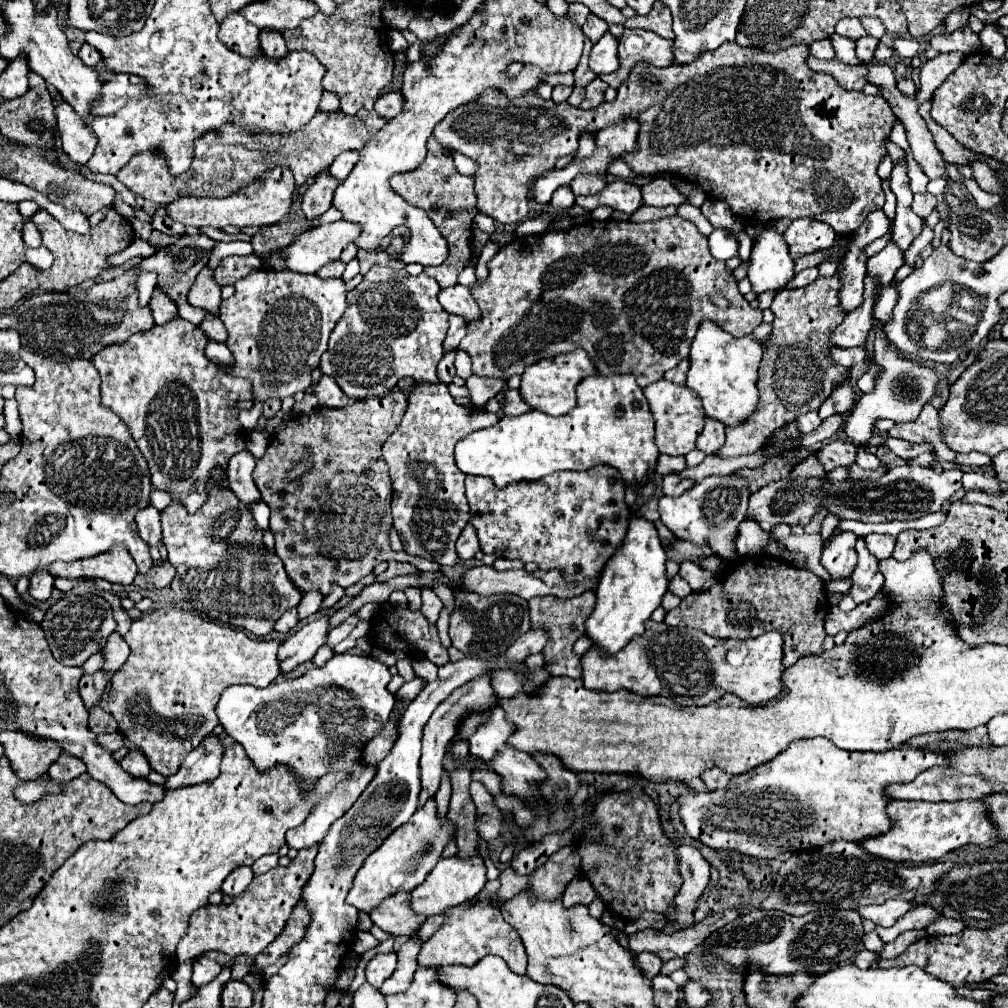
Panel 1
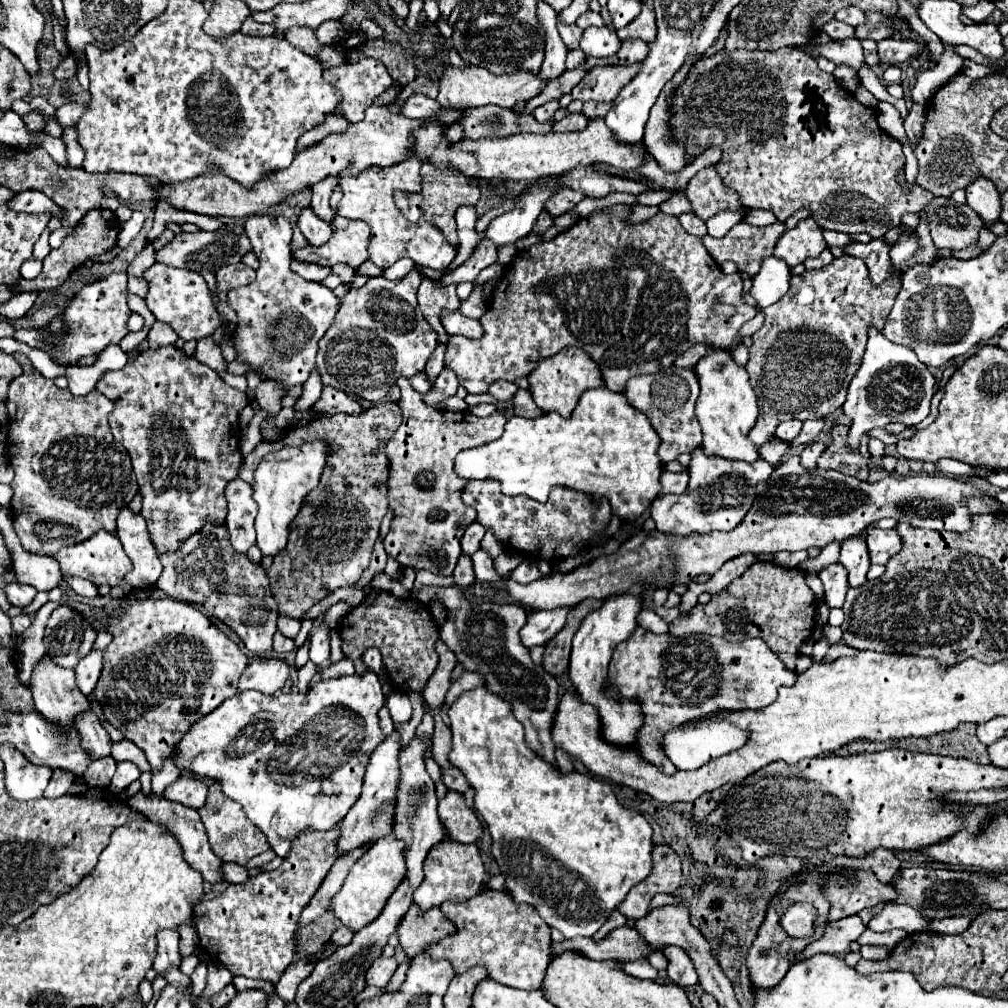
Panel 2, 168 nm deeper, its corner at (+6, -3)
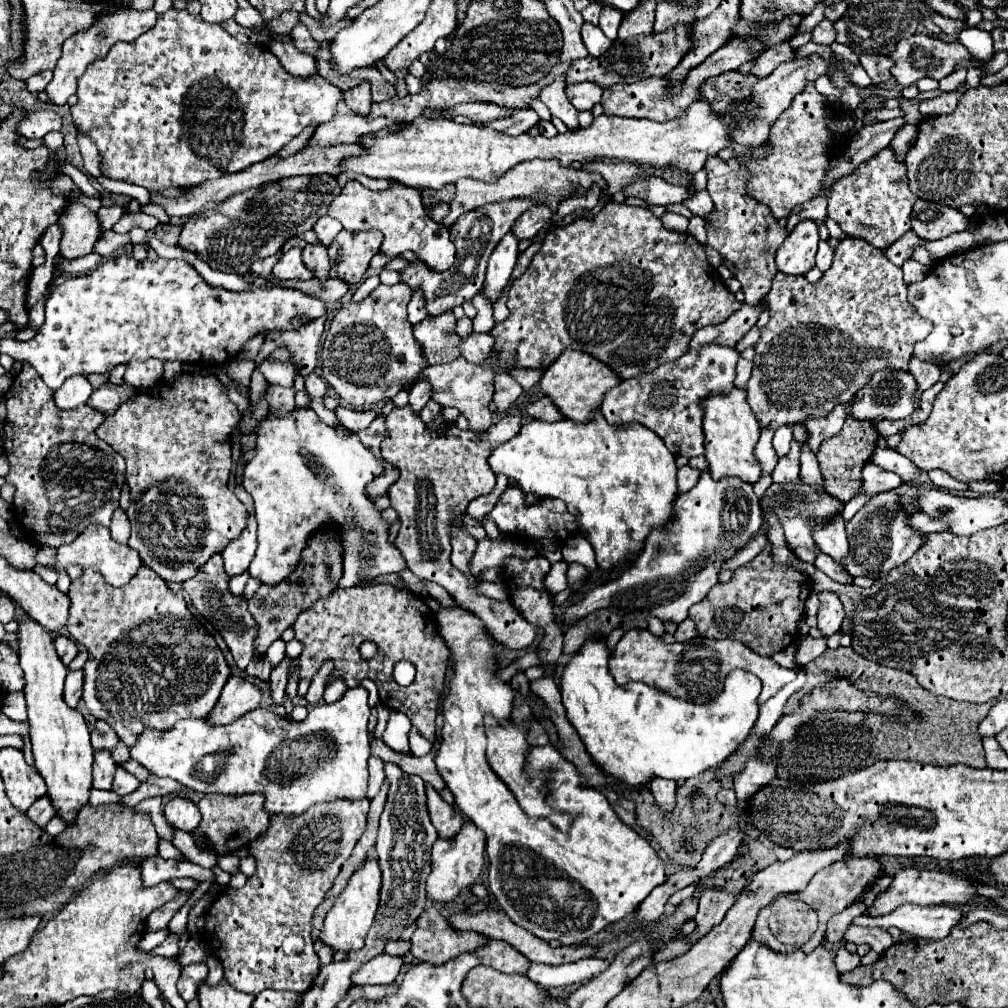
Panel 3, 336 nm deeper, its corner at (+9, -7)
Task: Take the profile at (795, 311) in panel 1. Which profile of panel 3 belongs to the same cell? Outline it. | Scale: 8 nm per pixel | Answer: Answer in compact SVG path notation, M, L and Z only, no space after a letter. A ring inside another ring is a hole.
M856 237L840 241L834 251L832 267L816 283L806 281L802 275L776 273L766 301L770 307L770 321L760 329L760 341L754 345L754 371L746 391L760 427L770 427L774 431L788 423L828 417L836 405L848 403L854 397L876 367L892 365L908 369L914 343L922 341L932 331L932 323L918 317L906 301L902 269L888 263L880 249Z

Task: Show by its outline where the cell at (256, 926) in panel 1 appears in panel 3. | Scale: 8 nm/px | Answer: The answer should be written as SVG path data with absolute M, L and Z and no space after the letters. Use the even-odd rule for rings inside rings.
M368 799L356 803L322 803L298 819L270 819L270 829L260 843L252 845L258 867L242 889L226 887L206 913L202 943L210 955L216 955L224 967L226 981L244 993L260 993L264 989L306 991L320 969L318 955L310 939L310 919L314 909L324 901L324 893L332 887L342 863L350 857L356 841L366 827Z

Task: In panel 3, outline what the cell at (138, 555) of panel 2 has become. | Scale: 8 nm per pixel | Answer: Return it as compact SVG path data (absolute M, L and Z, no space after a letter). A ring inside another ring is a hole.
M118 507L112 515L112 523L110 523L110 531L112 531L112 539L126 545L130 539L130 521L126 517L126 513Z

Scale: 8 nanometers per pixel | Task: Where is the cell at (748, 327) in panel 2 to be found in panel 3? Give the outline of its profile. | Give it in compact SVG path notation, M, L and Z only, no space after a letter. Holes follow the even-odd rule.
M700 347L696 351L686 351L680 359L656 367L652 373L638 375L636 379L622 381L612 387L602 401L602 415L610 425L638 421L656 435L662 437L666 447L674 455L698 457L704 455L704 435L702 435L702 407L700 399L712 391L728 393L734 389L734 369L740 353L736 347Z

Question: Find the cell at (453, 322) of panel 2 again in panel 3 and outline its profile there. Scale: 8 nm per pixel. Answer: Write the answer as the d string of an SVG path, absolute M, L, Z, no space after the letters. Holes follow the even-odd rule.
M470 333L468 337L460 339L460 353L472 363L482 363L488 357L492 345L494 339L490 333Z

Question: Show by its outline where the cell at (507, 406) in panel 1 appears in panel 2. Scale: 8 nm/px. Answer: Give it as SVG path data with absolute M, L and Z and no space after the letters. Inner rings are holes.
M519 389L515 393L513 405L515 405L515 415L519 415L519 417L539 417L539 415L543 415L543 411L535 405L531 393L525 391L525 389Z

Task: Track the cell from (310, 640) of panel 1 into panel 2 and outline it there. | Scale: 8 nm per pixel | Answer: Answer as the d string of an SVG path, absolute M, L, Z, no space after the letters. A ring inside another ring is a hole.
M253 659L249 661L247 671L243 671L243 675L239 677L237 693L255 689L265 695L271 695L283 689L287 677L289 677L289 667L285 663L275 659Z

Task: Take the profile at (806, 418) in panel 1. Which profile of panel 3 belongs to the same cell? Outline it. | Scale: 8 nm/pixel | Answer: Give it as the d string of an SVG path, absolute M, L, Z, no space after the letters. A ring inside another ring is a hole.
M788 425L780 427L774 433L774 449L780 457L784 457L790 451L790 441L792 441L792 429L788 429Z

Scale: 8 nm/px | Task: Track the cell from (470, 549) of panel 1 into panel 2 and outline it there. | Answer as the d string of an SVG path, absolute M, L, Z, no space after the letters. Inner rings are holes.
M473 521L473 523L467 527L467 531L465 531L463 539L461 539L463 553L473 555L473 553L475 553L475 551L481 547L481 539L483 539L483 535L485 535L485 527L483 527L481 523Z

